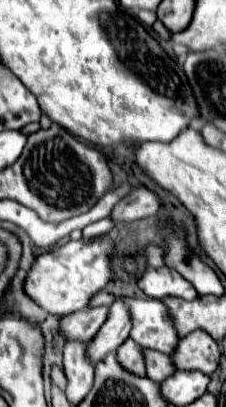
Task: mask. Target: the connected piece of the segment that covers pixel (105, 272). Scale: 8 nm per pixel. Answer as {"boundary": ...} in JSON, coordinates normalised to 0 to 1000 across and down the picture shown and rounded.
{"boundary":[[[478,580],[354,595],[310,590],[301,600],[248,614],[186,619],[177,629],[159,629],[142,658],[115,673],[106,713],[150,742],[168,742],[168,752],[186,752],[221,771],[292,776],[336,762],[363,762],[389,752],[398,732],[425,717],[442,717],[496,683],[487,619],[496,619],[496,590]]]}

